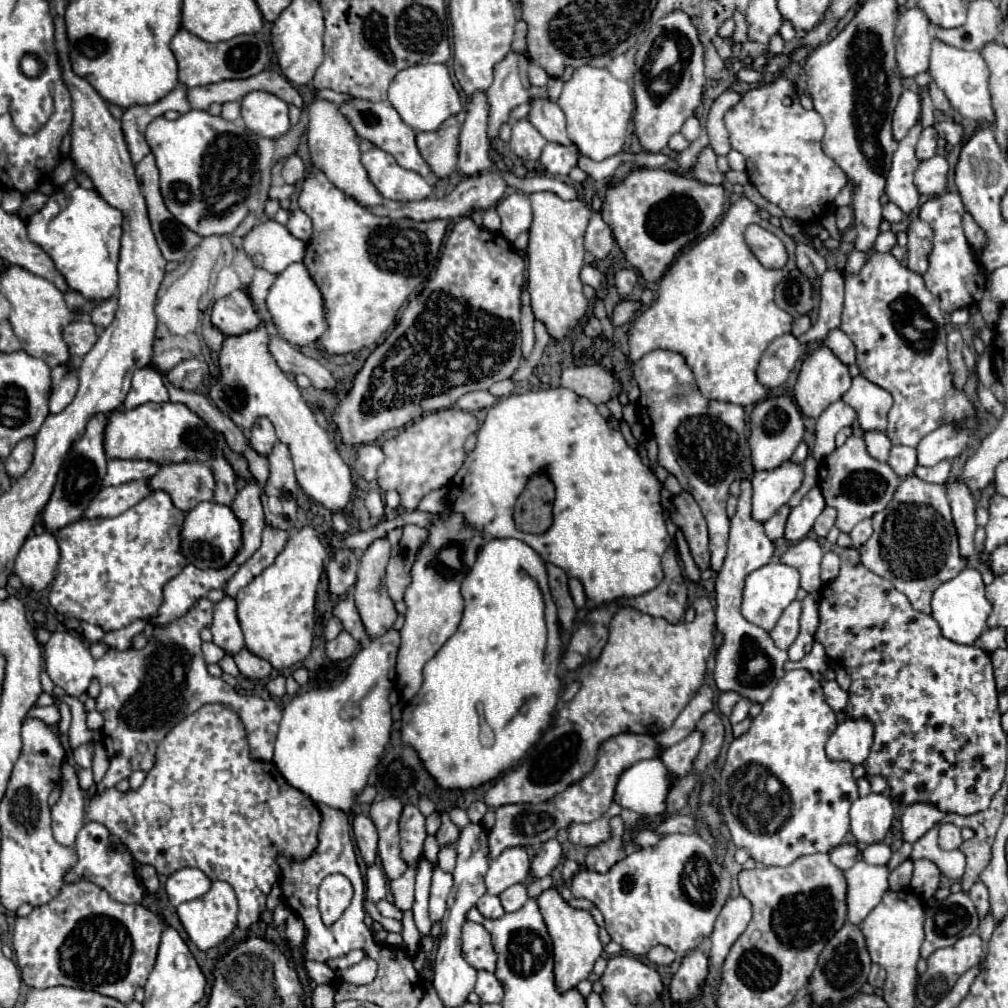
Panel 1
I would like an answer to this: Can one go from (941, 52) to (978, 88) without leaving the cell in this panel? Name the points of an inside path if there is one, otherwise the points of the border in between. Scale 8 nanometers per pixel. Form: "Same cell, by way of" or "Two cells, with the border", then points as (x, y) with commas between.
Same cell, by way of (983, 87)

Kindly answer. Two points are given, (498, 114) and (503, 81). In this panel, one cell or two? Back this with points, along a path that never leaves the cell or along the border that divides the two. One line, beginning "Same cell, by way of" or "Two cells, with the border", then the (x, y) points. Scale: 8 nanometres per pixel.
Same cell, by way of (501, 97)

